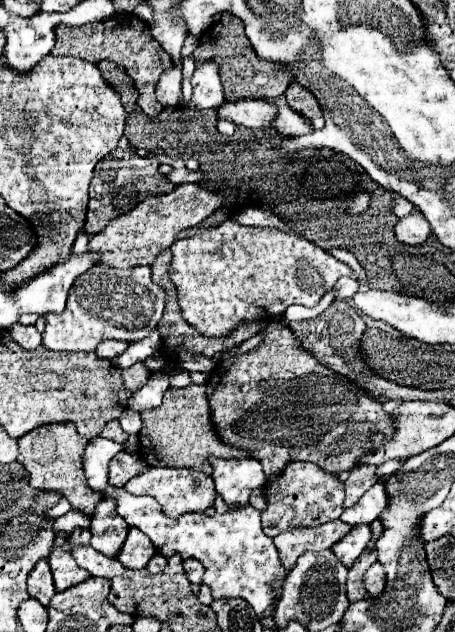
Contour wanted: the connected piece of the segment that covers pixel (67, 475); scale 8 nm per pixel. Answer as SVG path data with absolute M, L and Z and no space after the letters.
M44 424L18 438L18 446L20 446L18 462L24 464L24 468L30 472L32 488L60 492L62 496L68 498L72 508L78 508L84 514L92 516L102 496L88 486L82 470L82 452L86 444L88 440L84 440L84 436L76 432L74 424Z

